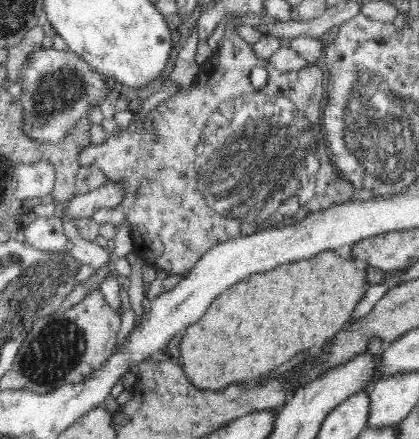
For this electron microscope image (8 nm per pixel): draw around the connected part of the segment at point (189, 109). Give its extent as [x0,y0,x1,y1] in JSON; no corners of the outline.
[80,25,356,276]

